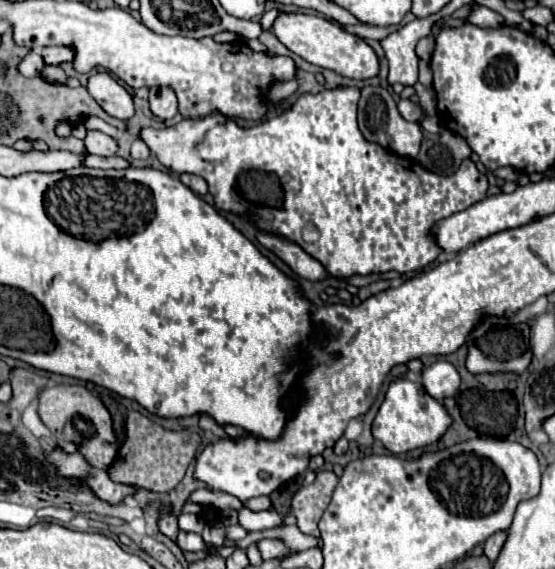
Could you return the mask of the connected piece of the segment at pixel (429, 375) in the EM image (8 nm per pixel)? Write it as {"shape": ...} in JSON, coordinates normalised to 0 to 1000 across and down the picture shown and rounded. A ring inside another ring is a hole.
{"shape":[[[784,634],[780,641],[759,652],[759,673],[780,701],[798,705],[825,691],[831,664],[809,634]]]}

